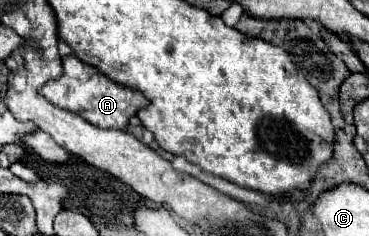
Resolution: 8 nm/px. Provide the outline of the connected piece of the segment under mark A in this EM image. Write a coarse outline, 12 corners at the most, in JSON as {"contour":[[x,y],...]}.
{"contour":[[74,55],[40,93],[104,129],[148,99]]}

